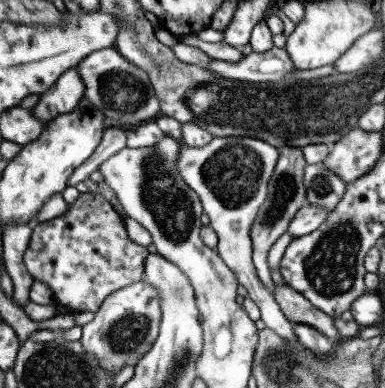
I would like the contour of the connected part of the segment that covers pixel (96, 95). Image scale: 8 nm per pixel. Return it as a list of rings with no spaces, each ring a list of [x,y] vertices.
[[[114,47],[90,52],[75,67],[84,86],[84,97],[103,112],[108,125],[127,130],[161,116],[158,98],[145,72],[127,62]]]

